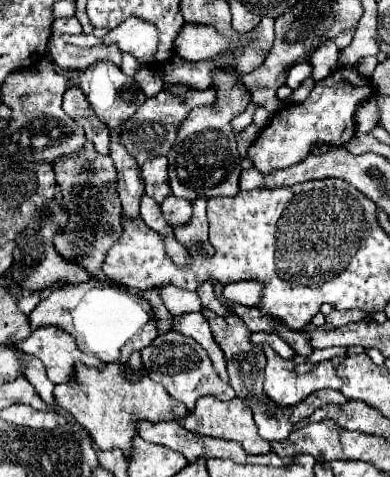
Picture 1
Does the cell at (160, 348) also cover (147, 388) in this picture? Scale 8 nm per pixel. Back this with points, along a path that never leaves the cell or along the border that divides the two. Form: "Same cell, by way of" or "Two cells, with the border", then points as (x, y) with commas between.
Two cells, with the border (141, 352), (144, 370), (146, 370), (148, 376), (153, 381), (163, 385), (169, 392), (169, 395), (183, 403), (190, 412)

